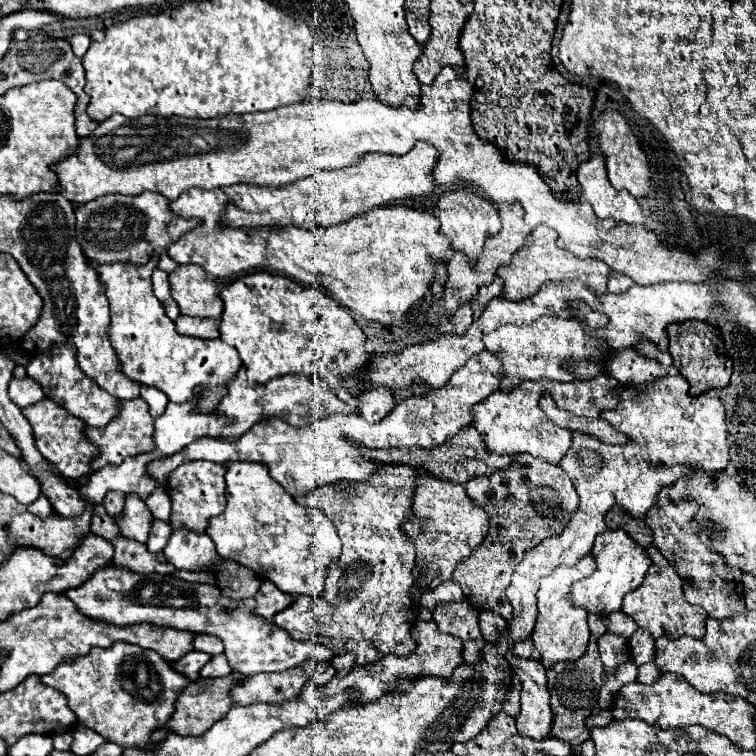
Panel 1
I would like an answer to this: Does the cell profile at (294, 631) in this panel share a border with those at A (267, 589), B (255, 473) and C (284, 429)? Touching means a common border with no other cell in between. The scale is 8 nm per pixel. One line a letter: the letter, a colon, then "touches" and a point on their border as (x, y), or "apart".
A: touches (283, 609)
B: touches (334, 560)
C: touches (339, 481)

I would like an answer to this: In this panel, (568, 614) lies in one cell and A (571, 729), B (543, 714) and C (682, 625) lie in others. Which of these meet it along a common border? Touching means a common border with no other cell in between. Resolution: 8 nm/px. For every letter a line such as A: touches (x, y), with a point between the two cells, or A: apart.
A: touches (584, 650)
B: touches (542, 662)
C: apart

